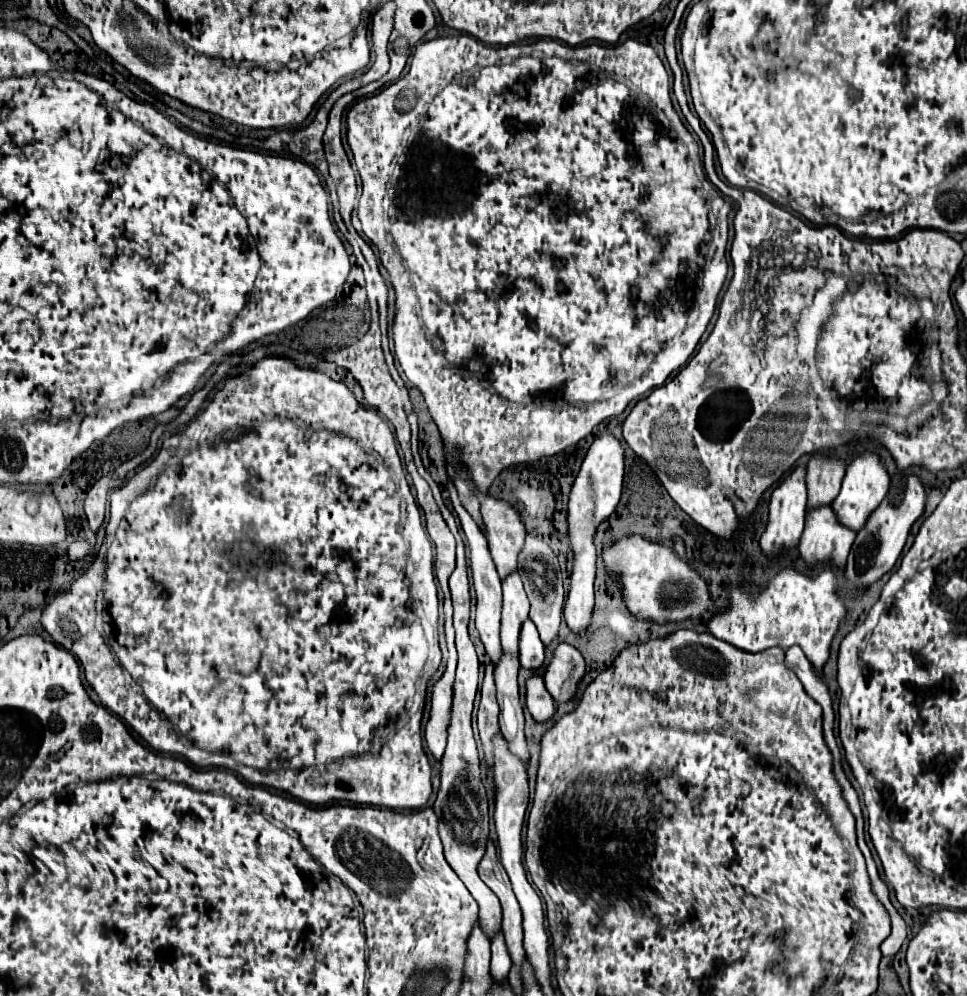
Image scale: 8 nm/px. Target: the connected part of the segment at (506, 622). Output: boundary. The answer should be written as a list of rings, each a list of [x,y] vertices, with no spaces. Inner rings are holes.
[[[517,571],[503,579],[503,615],[501,615],[501,645],[511,653],[517,653],[517,641],[523,621],[529,615],[529,599],[525,595],[521,577]]]

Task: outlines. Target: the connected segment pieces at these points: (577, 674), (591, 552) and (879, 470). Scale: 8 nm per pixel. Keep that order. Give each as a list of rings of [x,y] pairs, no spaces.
[[[559,643],[553,651],[553,659],[547,665],[543,679],[555,701],[569,701],[573,699],[583,675],[585,661],[581,653],[569,643]]]
[[[601,435],[595,439],[587,457],[581,465],[581,471],[573,483],[569,493],[567,505],[567,527],[569,527],[569,543],[573,551],[573,573],[571,573],[571,589],[569,599],[565,603],[565,623],[571,631],[581,633],[589,627],[591,611],[593,611],[593,581],[595,581],[595,561],[597,561],[597,547],[595,547],[595,533],[597,527],[609,519],[615,511],[621,489],[623,489],[623,447],[613,435]]]
[[[865,449],[847,467],[847,475],[841,485],[841,493],[833,501],[833,509],[837,509],[837,515],[841,517],[841,521],[845,521],[845,525],[849,525],[849,529],[857,531],[861,529],[861,525],[865,525],[865,517],[869,517],[869,513],[885,499],[887,491],[889,491],[889,473],[885,469],[883,459],[875,449]]]

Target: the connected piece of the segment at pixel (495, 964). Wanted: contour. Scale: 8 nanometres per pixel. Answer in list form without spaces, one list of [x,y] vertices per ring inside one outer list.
[[[499,931],[497,935],[493,935],[493,939],[491,939],[491,951],[493,951],[493,957],[491,957],[491,975],[497,977],[497,979],[507,977],[513,963],[511,963],[507,945],[505,945],[503,931]]]

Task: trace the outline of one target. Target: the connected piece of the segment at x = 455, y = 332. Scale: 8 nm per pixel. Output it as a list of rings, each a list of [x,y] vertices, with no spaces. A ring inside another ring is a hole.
[[[459,35],[459,37],[439,37],[439,39],[433,39],[433,41],[425,41],[421,45],[417,45],[415,53],[413,53],[413,59],[411,59],[411,67],[409,67],[409,73],[399,79],[397,83],[389,85],[387,89],[383,89],[381,93],[373,95],[373,97],[367,97],[359,103],[355,103],[351,107],[351,111],[345,110],[342,117],[342,143],[350,160],[355,159],[355,165],[359,169],[359,175],[356,173],[356,180],[358,191],[362,190],[361,199],[359,199],[359,207],[352,212],[352,225],[355,230],[368,242],[371,242],[365,237],[369,237],[375,246],[372,245],[376,256],[378,256],[379,249],[379,269],[382,276],[384,277],[388,288],[389,288],[389,299],[388,299],[388,332],[392,332],[392,323],[395,312],[395,323],[393,323],[393,339],[390,337],[389,346],[392,350],[392,354],[397,355],[399,363],[395,362],[397,370],[409,385],[417,385],[419,391],[423,393],[425,397],[425,403],[429,407],[429,413],[433,417],[433,421],[437,423],[439,431],[441,431],[441,437],[445,439],[445,445],[447,447],[455,447],[461,451],[461,463],[467,465],[467,471],[469,471],[469,477],[475,485],[479,485],[479,489],[489,489],[489,485],[495,481],[495,477],[511,467],[511,465],[519,465],[519,463],[531,463],[531,461],[537,461],[541,457],[551,457],[551,455],[557,455],[561,453],[563,449],[579,443],[583,437],[587,437],[591,433],[593,427],[597,427],[603,419],[611,417],[611,415],[619,415],[627,409],[627,405],[645,395],[649,389],[655,389],[655,387],[661,387],[665,383],[665,379],[677,371],[679,367],[683,367],[687,363],[687,359],[691,357],[691,353],[695,351],[701,335],[705,333],[707,325],[709,325],[709,319],[713,317],[717,307],[717,299],[721,287],[723,287],[723,281],[727,277],[727,259],[725,259],[725,245],[728,242],[728,215],[733,209],[733,204],[730,200],[724,199],[721,192],[719,192],[709,181],[705,174],[703,161],[699,157],[699,147],[697,142],[694,140],[692,134],[685,127],[677,111],[673,109],[673,103],[671,103],[671,89],[669,89],[669,75],[661,63],[661,59],[656,54],[655,50],[646,44],[637,42],[635,39],[628,39],[622,45],[598,45],[591,43],[591,45],[579,45],[579,47],[569,47],[569,45],[563,45],[557,40],[549,40],[549,38],[538,39],[537,43],[531,43],[531,45],[509,45],[509,47],[489,47],[481,41],[477,41],[475,37],[469,37],[469,35]]]

